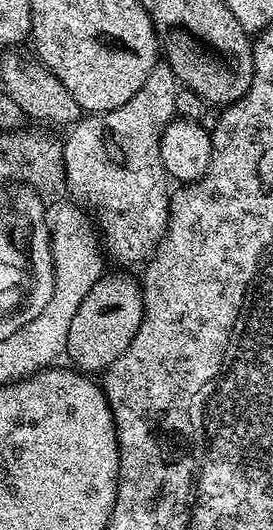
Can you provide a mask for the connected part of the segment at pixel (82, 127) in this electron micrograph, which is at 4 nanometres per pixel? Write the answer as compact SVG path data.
M158 64L143 80L139 92L127 100L127 104L119 104L114 110L89 112L77 119L68 127L66 138L63 138L62 164L65 165L65 189L68 197L78 207L91 212L99 231L103 250L121 266L133 266L136 262L144 263L157 249L165 229L169 226L169 199L171 197L171 179L163 168L163 160L159 156L159 144L167 124L174 121L176 96L179 83L175 72L168 64Z

